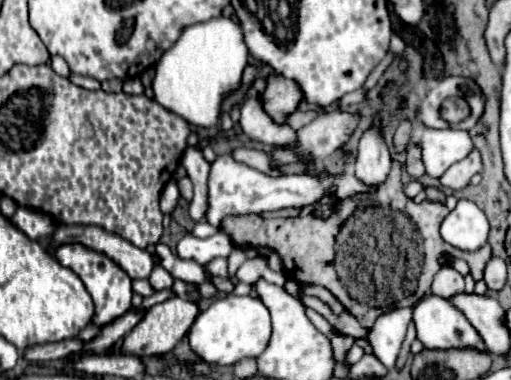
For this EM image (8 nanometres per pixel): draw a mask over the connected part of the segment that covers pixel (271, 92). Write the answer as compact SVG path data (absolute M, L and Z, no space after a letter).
M272 75L266 85L266 93L262 95L264 109L274 121L284 123L284 117L296 111L298 103L302 101L302 91L298 91L290 79L282 79L280 75Z

